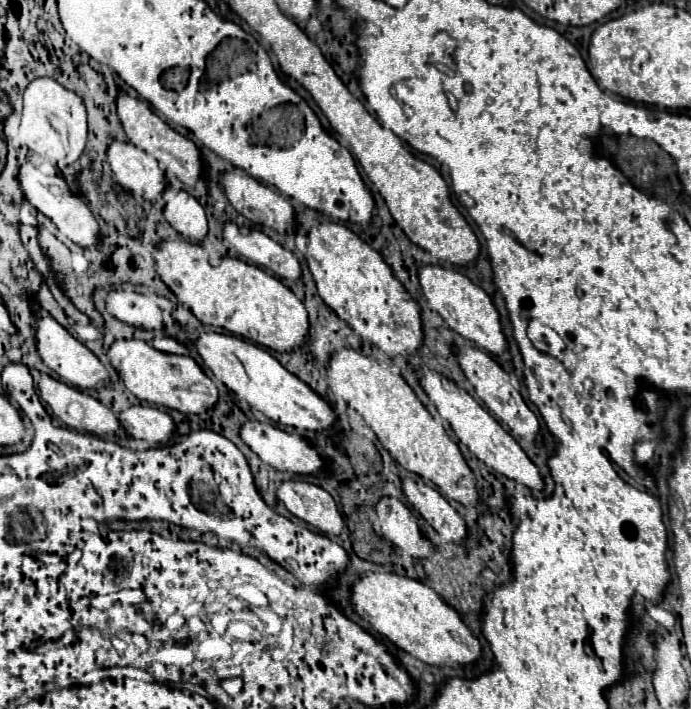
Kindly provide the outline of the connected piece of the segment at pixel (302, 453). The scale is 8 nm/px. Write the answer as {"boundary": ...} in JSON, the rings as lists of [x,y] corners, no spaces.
{"boundary":[[[247,420],[245,424],[241,424],[239,428],[239,436],[241,440],[255,452],[255,456],[277,468],[277,470],[287,470],[287,472],[303,472],[303,474],[311,474],[319,470],[319,458],[315,454],[313,448],[309,448],[295,432],[287,432],[283,428],[277,428],[273,424],[267,422],[259,422],[259,420]]]}

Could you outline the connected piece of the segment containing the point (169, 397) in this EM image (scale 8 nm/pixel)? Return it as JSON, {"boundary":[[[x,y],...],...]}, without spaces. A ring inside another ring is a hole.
{"boundary":[[[117,340],[109,346],[107,356],[111,368],[115,368],[119,378],[129,386],[129,392],[139,400],[175,408],[187,414],[203,412],[203,408],[209,408],[217,402],[217,387],[187,354],[167,354],[145,344],[143,340]]]}

